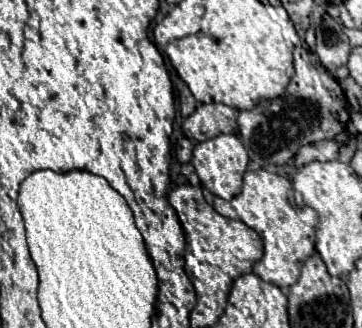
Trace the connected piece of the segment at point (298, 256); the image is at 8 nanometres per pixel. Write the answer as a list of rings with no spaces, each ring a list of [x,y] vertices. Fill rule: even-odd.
[[[264,169],[246,171],[242,193],[230,201],[216,197],[214,209],[228,219],[246,223],[262,237],[264,257],[254,263],[252,271],[264,281],[278,285],[287,297],[290,287],[300,277],[300,265],[314,253],[314,225],[318,223],[316,211],[306,205],[298,207],[294,201],[292,183],[286,177],[268,173]]]

